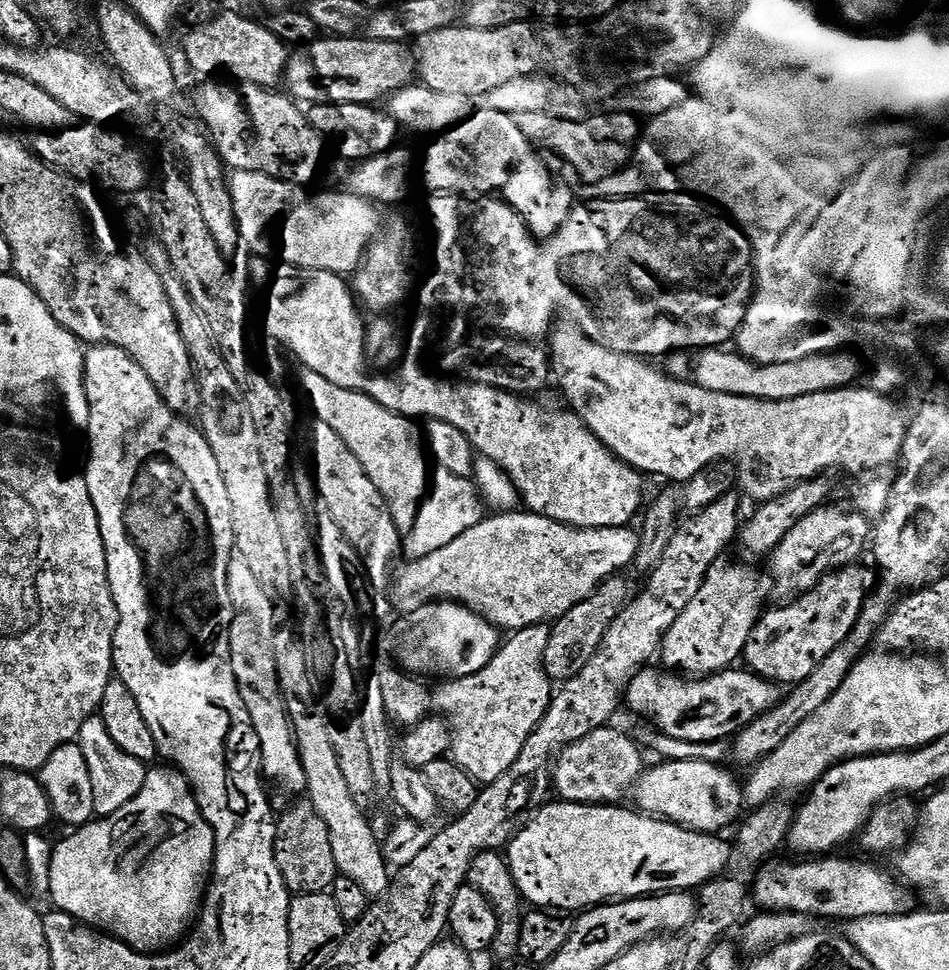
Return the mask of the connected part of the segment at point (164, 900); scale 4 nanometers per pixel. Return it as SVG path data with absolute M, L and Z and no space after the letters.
M171 766L156 767L149 767L145 771L142 790L138 790L135 798L130 802L126 802L126 806L122 806L122 810L118 810L113 816L96 818L90 824L79 825L75 830L69 831L72 833L60 845L57 843L53 847L52 861L50 862L50 888L48 892L50 900L56 903L53 905L59 911L78 918L90 928L107 932L114 939L120 940L123 944L128 944L130 947L135 948L137 952L145 954L156 954L161 950L171 949L177 942L185 939L186 933L193 927L194 921L201 911L205 895L210 887L210 877L214 871L214 861L216 859L214 830L210 826L210 822L206 822L206 818L196 801L196 796L193 794L190 785L188 785L187 778Z

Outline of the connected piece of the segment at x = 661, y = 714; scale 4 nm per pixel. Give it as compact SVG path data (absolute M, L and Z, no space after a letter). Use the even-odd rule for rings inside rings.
M642 670L628 684L627 707L629 704L638 715L653 720L660 727L659 731L671 740L681 740L687 744L719 744L727 741L727 736L735 738L743 728L753 724L765 712L771 711L782 699L782 692L779 692L781 689L775 683L748 670L725 670L707 678L681 678L676 674L660 677L658 673L648 671L652 670Z

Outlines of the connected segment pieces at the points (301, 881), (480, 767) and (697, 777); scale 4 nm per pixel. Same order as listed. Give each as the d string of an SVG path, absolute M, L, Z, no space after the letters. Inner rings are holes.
M309 802L296 804L276 821L276 861L289 893L328 892L336 883L338 871L326 822Z
M546 624L513 632L478 674L437 683L437 688L427 688L423 679L413 678L396 666L381 671L382 695L389 717L397 725L407 726L422 723L428 717L443 718L451 729L451 759L475 783L477 780L477 785L493 784L514 766L552 701L554 684L544 669L546 642L550 642L551 633Z
M664 760L657 768L649 767L641 775L634 789L635 807L640 812L656 817L657 820L668 820L672 824L680 824L691 832L723 833L723 828L735 825L741 819L740 811L746 808L743 787L719 763L708 760Z

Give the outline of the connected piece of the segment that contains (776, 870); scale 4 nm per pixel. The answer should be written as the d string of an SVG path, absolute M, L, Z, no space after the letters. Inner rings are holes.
M808 858L800 862L804 864L765 864L754 881L755 903L757 900L764 907L761 909L772 914L829 916L843 922L875 916L907 916L917 907L912 897L915 895L895 875L887 876L882 869L868 864L832 859L836 858Z

